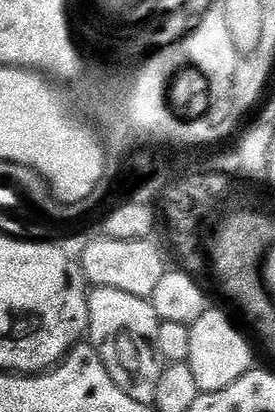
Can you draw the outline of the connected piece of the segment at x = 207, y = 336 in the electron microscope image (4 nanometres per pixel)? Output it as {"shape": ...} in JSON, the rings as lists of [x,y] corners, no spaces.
{"shape":[[[207,308],[204,316],[190,325],[188,340],[188,360],[192,376],[196,379],[199,392],[220,392],[228,384],[236,384],[255,365],[254,354],[250,351],[250,342],[234,327],[234,322],[222,310]]]}

